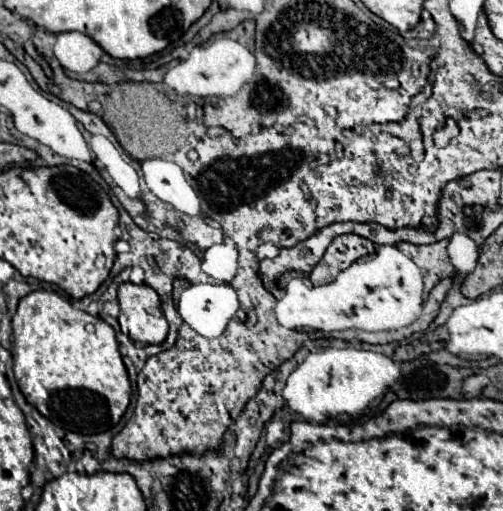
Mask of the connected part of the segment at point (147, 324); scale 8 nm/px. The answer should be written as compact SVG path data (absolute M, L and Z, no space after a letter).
M131 281L121 283L118 287L118 303L120 313L118 322L121 331L128 335L133 341L141 343L151 343L151 345L161 345L167 337L167 319L163 317L159 295L149 287L149 285L135 285Z

